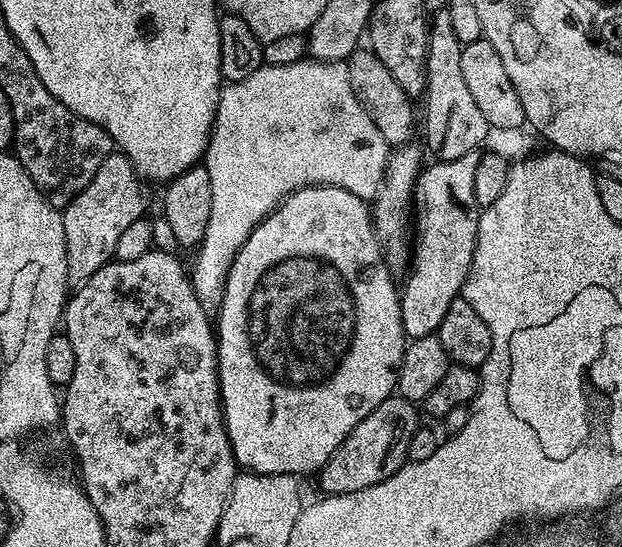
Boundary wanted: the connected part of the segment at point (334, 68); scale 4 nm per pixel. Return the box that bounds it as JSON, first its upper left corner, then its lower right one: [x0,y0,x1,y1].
[189,60,388,316]

